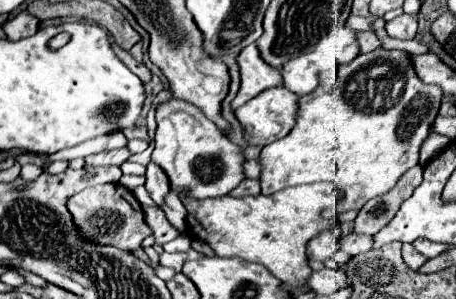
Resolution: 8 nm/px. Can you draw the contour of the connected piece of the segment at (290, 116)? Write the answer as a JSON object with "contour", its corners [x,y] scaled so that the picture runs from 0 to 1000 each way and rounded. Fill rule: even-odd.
{"contour":[[[590,294],[533,348],[529,361],[515,368],[520,401],[533,421],[533,455],[550,488],[586,488],[638,441],[647,421],[647,388],[651,388],[651,321],[643,308],[629,308],[625,294]]]}

